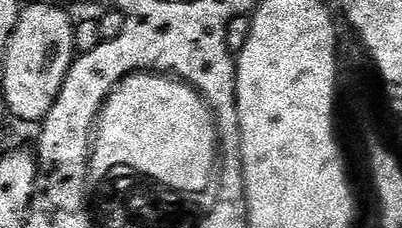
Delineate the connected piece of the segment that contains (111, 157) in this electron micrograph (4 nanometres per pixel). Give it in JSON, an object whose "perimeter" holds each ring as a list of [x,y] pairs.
{"perimeter":[[[134,72],[114,87],[96,120],[89,169],[106,171],[114,163],[130,163],[142,167],[150,175],[196,191],[209,175],[213,158],[214,115],[190,84],[153,72]]]}

